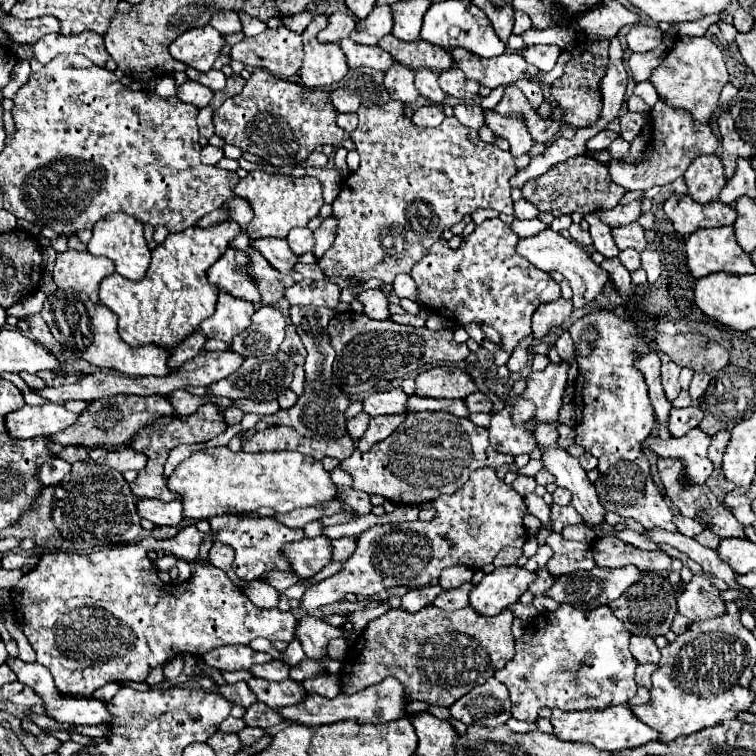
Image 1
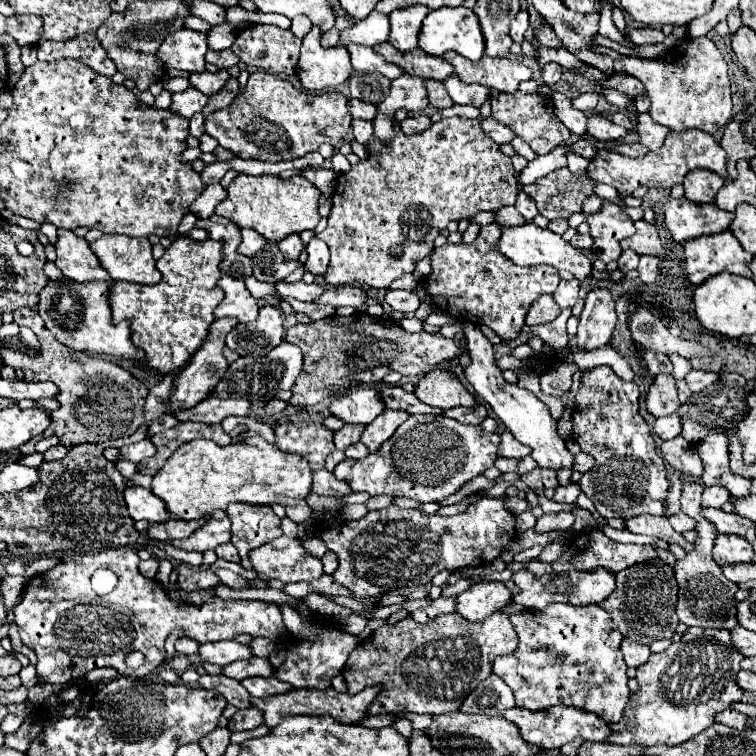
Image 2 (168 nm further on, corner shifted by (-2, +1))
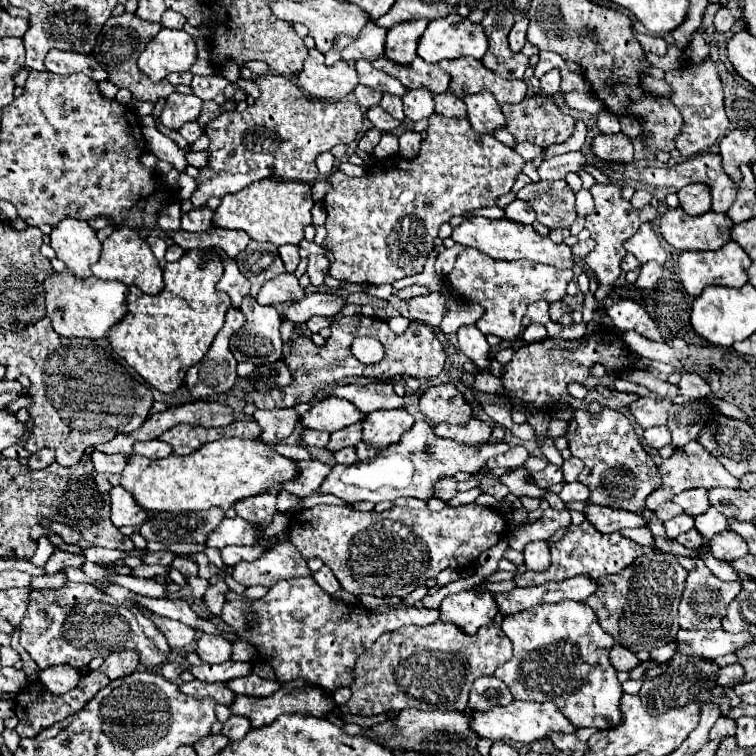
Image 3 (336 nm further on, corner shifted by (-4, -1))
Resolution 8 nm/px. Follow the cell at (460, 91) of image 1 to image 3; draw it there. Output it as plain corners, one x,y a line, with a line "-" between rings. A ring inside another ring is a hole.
486,90
464,98
468,108
468,120
478,134
494,134
506,126
506,116
500,110
500,104

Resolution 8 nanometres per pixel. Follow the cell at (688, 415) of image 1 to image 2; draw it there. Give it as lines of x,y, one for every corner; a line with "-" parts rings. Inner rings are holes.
670,414
670,416
664,416
664,418
656,418
652,430
656,430
656,434
662,440
672,440
672,438
680,436
680,432
682,432
682,418
678,414

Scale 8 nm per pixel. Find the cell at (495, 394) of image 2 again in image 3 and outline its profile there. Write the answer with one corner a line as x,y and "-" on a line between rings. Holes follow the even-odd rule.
470,324
470,326
462,326
456,338
458,338
458,350
466,354
482,372
488,372
490,346
486,342
486,336
474,324

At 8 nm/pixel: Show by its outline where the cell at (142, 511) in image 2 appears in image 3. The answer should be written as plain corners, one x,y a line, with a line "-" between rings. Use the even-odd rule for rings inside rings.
114,486
108,492
110,496
110,518
116,526
140,526
148,516
146,510
140,510
132,496
124,492
122,486

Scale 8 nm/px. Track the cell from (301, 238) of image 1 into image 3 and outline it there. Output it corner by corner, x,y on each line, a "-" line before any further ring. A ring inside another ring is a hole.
292,244
280,246
280,248
278,248
278,254
280,254
282,262
284,262
284,268
286,268
288,272
294,272
294,270
296,270
296,266
298,266
298,262
300,262
298,246
292,246

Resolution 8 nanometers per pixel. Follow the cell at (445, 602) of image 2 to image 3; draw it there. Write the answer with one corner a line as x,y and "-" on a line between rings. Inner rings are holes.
312,576
280,580
260,600
244,602
236,598
228,600
222,608
222,620
238,634
238,638
258,650
258,654
272,666
280,684
304,678
328,692
352,686
356,658
368,650
378,636
408,624
428,626
434,624
438,616
438,610
418,610
406,604
386,614
376,614
360,604
344,604
330,594
324,594

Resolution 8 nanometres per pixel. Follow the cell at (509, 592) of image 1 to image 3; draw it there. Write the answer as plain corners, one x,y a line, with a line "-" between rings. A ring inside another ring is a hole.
464,590
446,596
440,604
440,622
450,622
466,634
476,634
480,626
488,626
498,614
498,606
490,592

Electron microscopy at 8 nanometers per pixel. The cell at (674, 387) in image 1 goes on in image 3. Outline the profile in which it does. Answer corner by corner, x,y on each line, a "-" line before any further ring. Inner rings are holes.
640,398
640,400
636,400
636,402
630,404
630,414
636,418
638,426
642,430
646,430
650,426
662,426
662,424
666,424
670,406
672,406
672,402
668,402
668,400

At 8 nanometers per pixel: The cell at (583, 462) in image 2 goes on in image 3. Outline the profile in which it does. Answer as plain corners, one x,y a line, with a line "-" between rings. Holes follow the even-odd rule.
568,458
568,460
564,460
564,464
562,464
564,480
566,480
566,482
576,480
576,478
578,478
578,474
582,472
582,468
584,468
584,464
582,464
578,458

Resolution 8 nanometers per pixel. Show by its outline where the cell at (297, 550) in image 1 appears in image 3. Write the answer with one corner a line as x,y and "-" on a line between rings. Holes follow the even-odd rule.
278,542
272,550
264,552
256,562
238,562
234,566
232,578
242,586
274,586
278,580
284,578
298,578
310,576
312,572
306,566
306,560
300,552
288,542

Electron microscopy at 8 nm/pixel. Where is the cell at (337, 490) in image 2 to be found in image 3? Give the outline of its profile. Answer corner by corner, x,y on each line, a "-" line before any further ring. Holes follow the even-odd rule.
302,460
302,462
296,462
296,466
298,466
298,476
284,482
282,488
298,498
314,494
316,488
324,482
324,478
330,472
330,466
318,460

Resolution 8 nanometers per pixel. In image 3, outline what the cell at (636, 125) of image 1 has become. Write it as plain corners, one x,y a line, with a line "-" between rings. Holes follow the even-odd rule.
602,110
596,114
596,126
602,134
618,134
620,132
620,122
616,116
608,114
608,110

